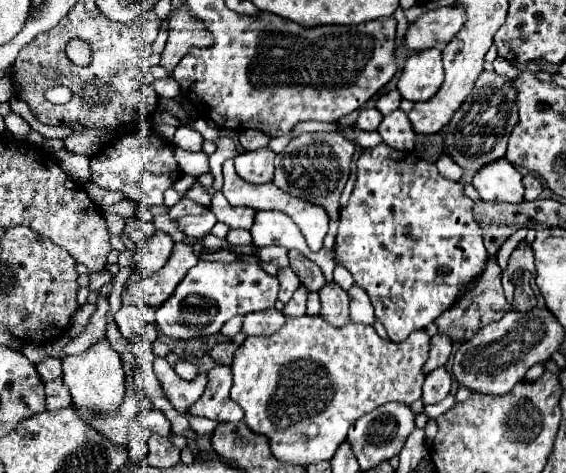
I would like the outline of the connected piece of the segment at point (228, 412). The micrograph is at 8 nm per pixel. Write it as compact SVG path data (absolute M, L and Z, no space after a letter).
M216 365L208 371L208 385L202 397L188 409L192 415L200 415L212 421L242 421L244 411L230 399L232 371L230 367Z

